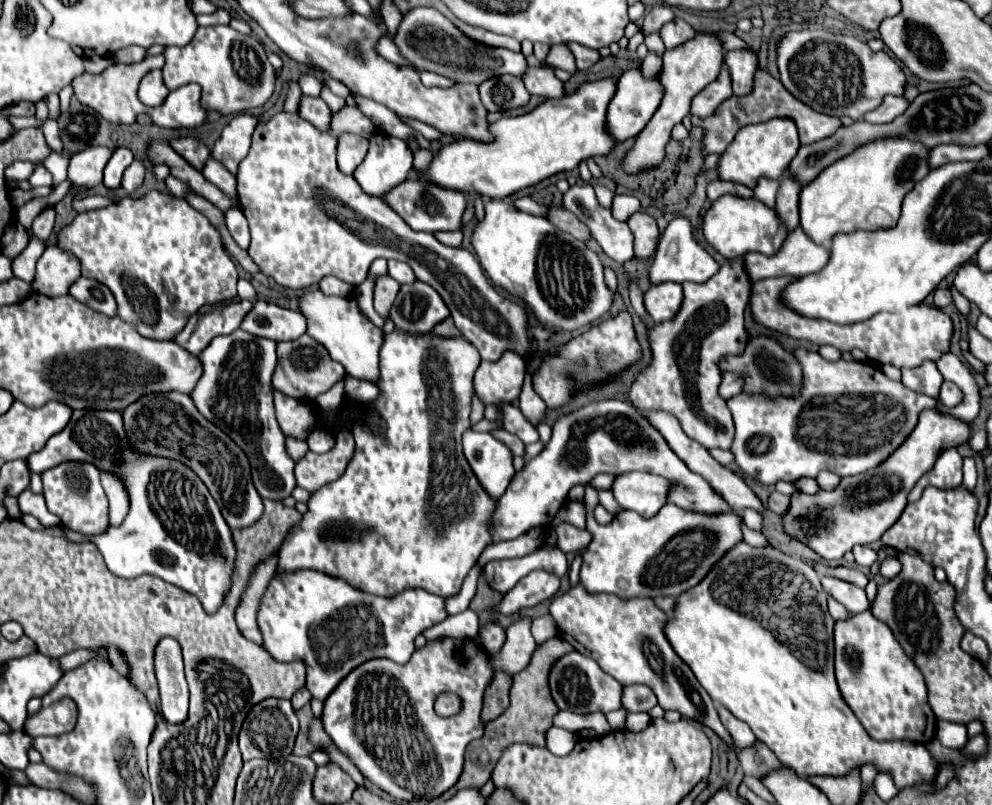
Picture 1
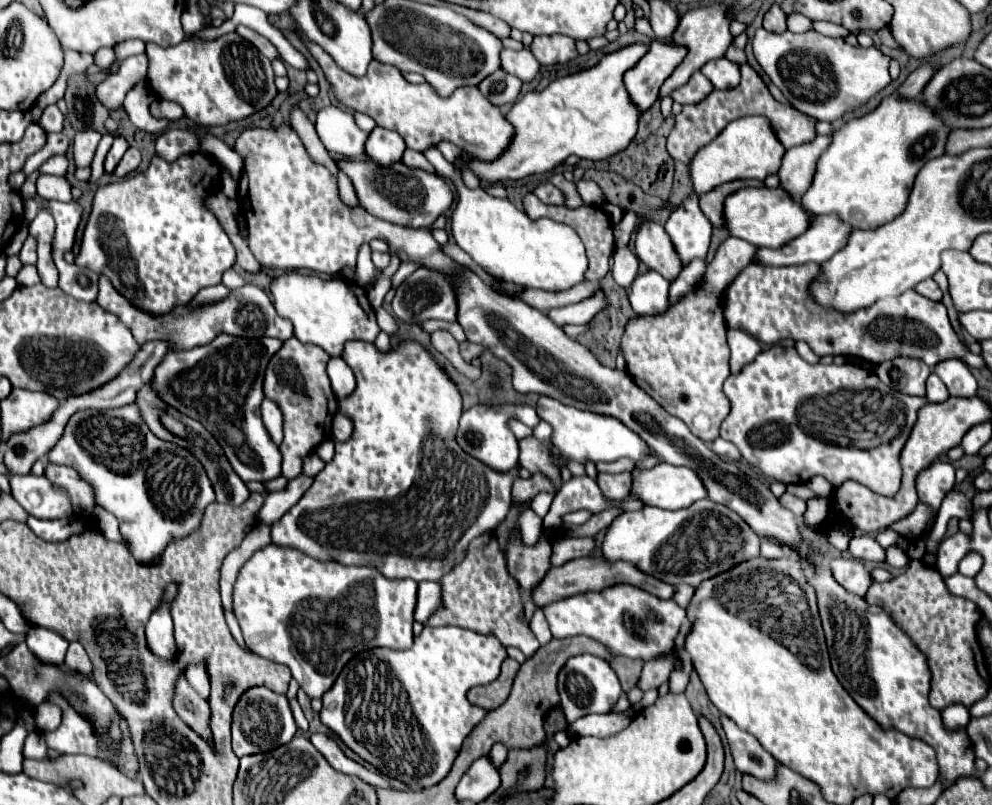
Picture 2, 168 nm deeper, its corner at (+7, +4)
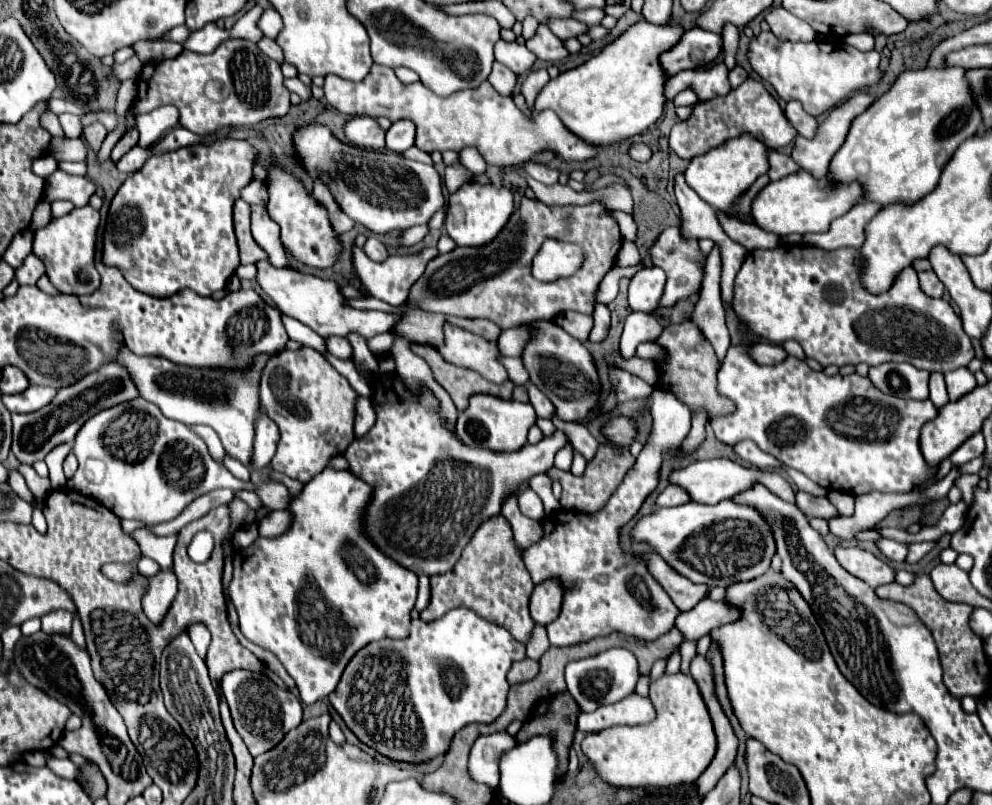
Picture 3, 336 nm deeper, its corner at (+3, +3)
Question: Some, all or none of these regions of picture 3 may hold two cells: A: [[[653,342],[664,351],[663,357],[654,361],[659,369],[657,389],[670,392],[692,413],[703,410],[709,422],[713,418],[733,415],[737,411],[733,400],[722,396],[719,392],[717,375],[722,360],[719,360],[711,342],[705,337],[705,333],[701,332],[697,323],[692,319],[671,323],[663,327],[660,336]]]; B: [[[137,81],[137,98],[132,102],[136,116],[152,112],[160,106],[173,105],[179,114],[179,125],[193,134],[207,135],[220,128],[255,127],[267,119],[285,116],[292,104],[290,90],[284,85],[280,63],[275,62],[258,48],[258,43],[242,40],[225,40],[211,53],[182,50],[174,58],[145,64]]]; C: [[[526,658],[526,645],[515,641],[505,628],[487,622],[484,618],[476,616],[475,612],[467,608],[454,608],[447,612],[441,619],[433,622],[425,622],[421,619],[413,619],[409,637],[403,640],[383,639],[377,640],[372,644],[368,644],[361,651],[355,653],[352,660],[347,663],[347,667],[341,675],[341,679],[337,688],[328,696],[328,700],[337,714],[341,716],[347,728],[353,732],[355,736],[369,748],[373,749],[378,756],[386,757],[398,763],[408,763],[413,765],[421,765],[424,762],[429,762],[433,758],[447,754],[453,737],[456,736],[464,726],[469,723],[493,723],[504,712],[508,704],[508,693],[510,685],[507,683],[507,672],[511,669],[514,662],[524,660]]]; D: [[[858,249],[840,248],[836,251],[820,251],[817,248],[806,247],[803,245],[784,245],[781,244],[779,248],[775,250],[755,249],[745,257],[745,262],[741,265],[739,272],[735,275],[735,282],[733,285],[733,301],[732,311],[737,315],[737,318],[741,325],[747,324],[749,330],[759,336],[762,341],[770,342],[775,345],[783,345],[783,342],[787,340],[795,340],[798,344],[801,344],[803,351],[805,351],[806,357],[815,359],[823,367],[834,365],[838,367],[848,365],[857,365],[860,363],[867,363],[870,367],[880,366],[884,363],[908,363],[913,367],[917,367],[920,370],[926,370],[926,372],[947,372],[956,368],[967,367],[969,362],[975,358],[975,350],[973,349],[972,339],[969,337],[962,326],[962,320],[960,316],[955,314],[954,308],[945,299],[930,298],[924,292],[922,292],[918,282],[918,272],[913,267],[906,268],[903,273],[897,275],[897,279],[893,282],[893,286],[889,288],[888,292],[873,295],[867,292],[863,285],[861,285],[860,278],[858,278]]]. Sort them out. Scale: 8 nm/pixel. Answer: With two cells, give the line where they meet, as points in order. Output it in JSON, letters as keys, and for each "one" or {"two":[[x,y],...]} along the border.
{"A":"one","B":"one","C":"one","D":"one"}

